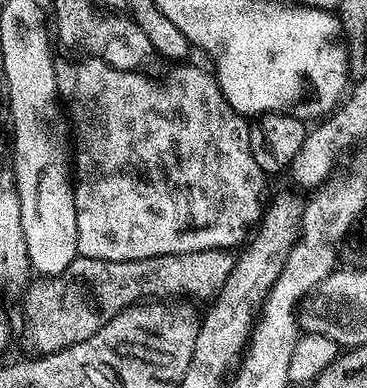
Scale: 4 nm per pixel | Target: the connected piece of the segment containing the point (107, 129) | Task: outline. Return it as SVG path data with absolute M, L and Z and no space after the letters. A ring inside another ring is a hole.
M61 59L56 62L58 95L67 110L67 117L71 122L71 141L75 146L73 194L77 212L77 252L80 256L108 261L130 261L208 249L230 250L233 245L240 243L241 236L245 232L248 234L260 222L263 216L263 204L261 205L263 174L259 163L255 163L255 155L251 155L250 122L229 106L212 72L205 70L204 73L203 70L189 64L178 64L174 68L177 70L166 79L165 85L159 85L142 72L132 73L113 69L104 59L97 59L97 61L62 61Z

